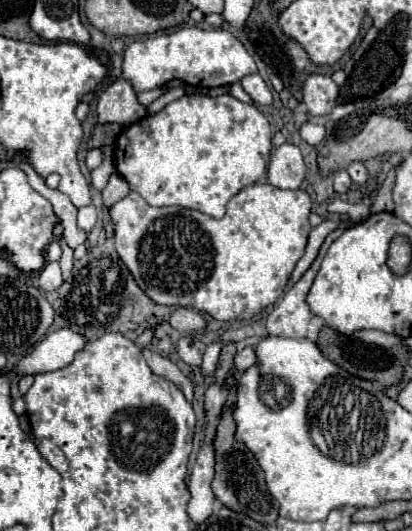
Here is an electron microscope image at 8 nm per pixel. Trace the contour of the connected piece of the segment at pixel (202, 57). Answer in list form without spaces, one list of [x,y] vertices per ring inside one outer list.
[[[182,27],[170,31],[158,31],[140,41],[134,41],[124,51],[122,77],[132,83],[136,93],[156,89],[172,79],[180,79],[192,87],[208,89],[218,85],[230,85],[242,81],[242,77],[256,73],[256,63],[244,45],[224,29],[204,29],[204,27]]]

